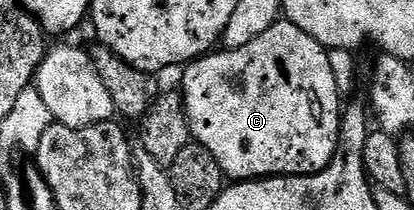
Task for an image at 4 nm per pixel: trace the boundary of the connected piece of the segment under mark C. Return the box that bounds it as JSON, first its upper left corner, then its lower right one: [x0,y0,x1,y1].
[183,20,342,180]

